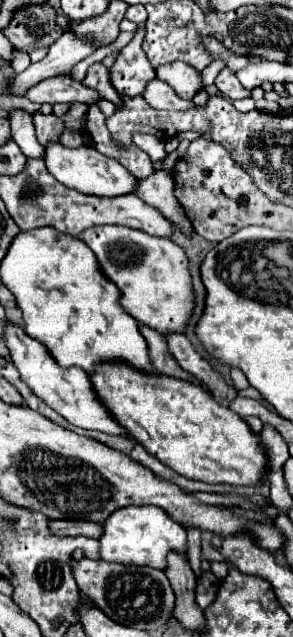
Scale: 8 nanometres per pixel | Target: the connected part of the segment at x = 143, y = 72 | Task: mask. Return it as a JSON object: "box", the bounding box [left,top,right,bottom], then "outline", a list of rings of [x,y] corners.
{"box":[110,29,156,95],"outline":[[[139,29],[134,38],[118,53],[114,67],[110,67],[110,83],[120,95],[142,95],[146,83],[156,77],[154,67],[146,55],[142,55],[142,43],[146,31]]]}

